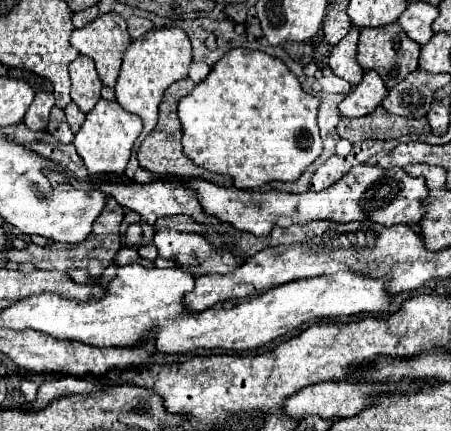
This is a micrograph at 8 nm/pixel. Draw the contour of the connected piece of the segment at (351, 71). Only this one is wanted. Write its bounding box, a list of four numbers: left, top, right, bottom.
[328,27,364,85]

